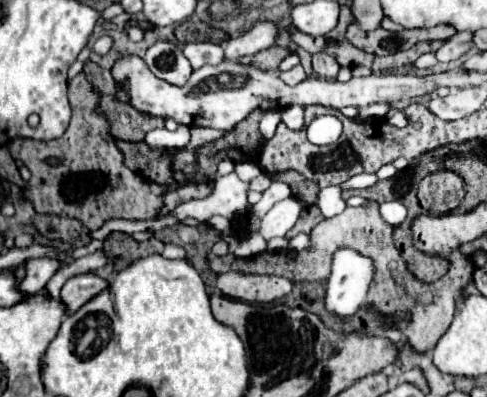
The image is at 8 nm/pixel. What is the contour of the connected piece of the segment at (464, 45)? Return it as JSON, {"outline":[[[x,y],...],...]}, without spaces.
{"outline":[[[457,32],[437,50],[439,62],[455,62],[471,50],[471,32]]]}

